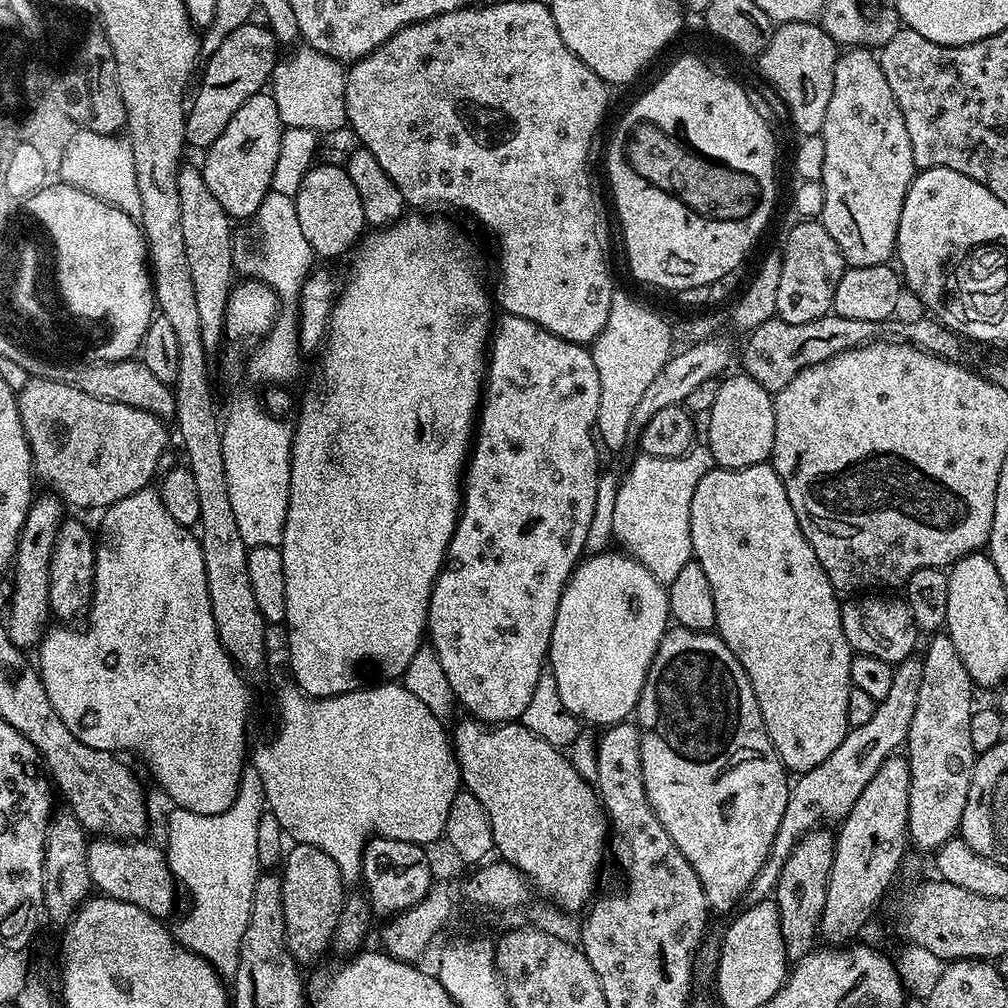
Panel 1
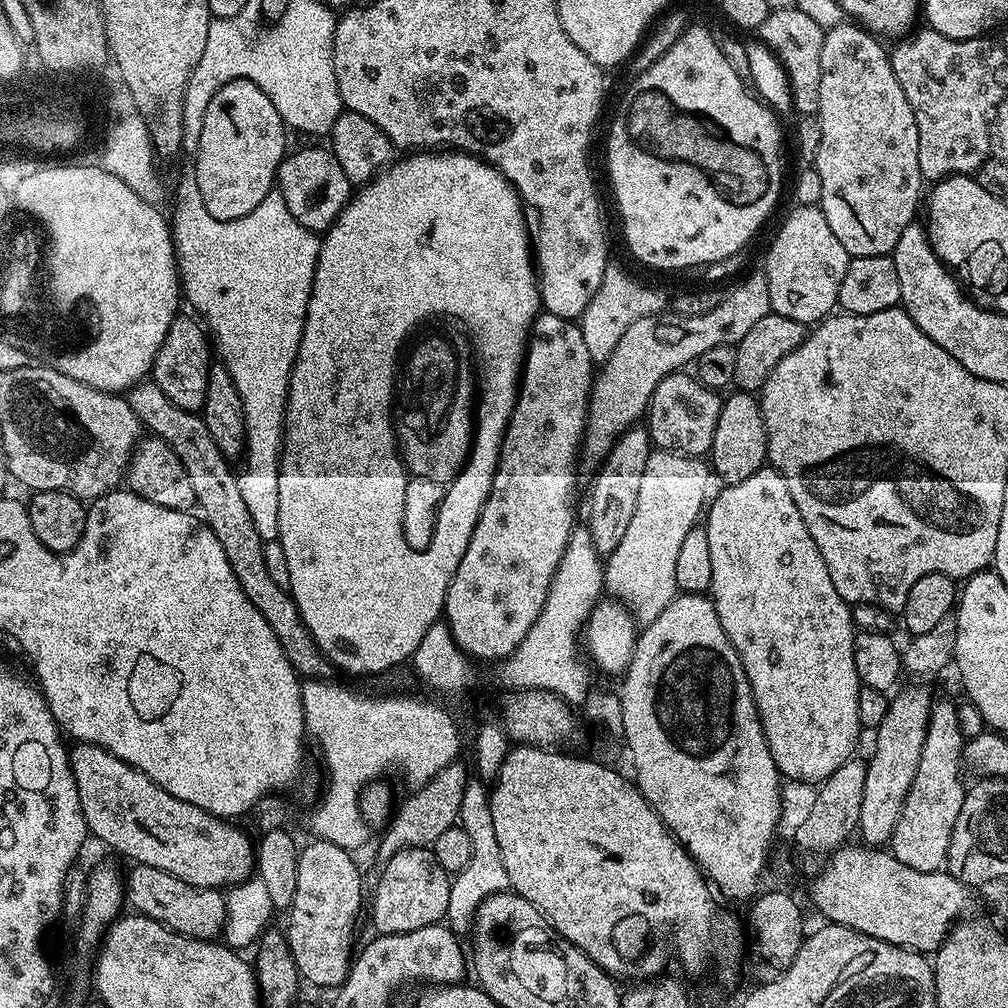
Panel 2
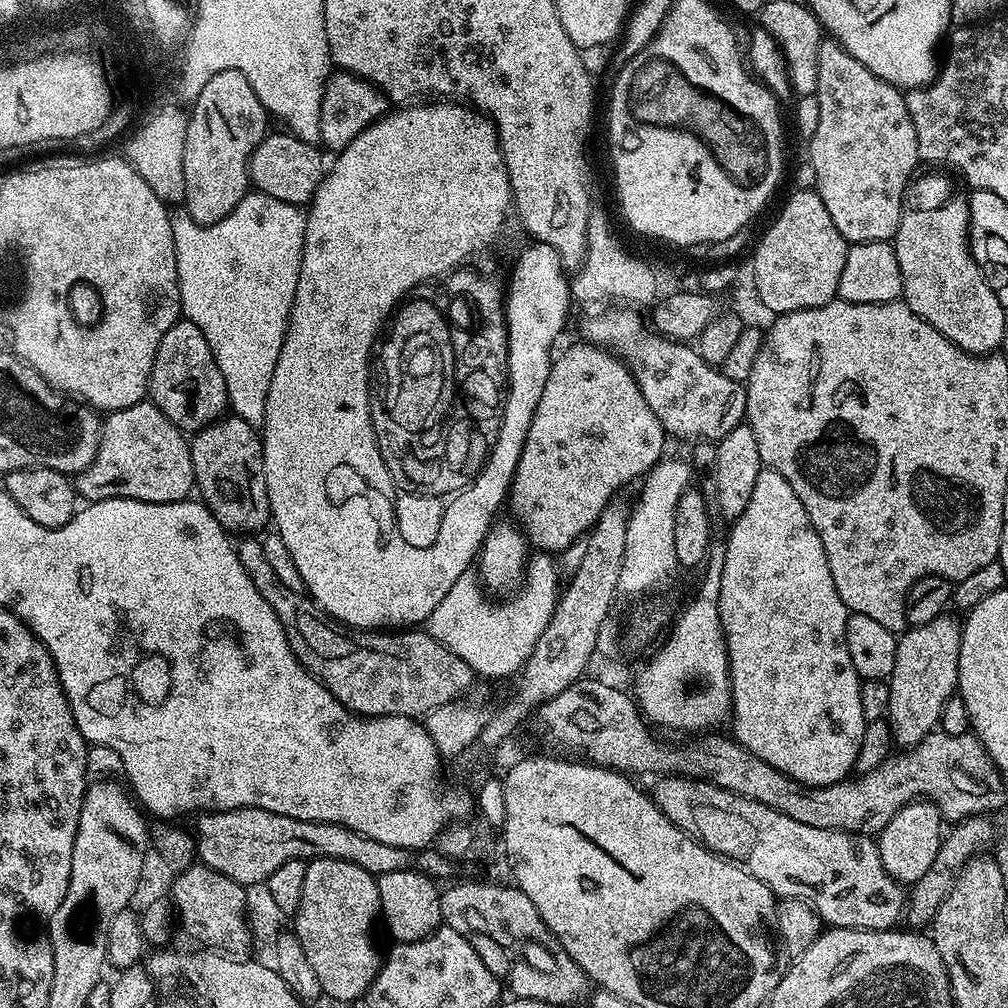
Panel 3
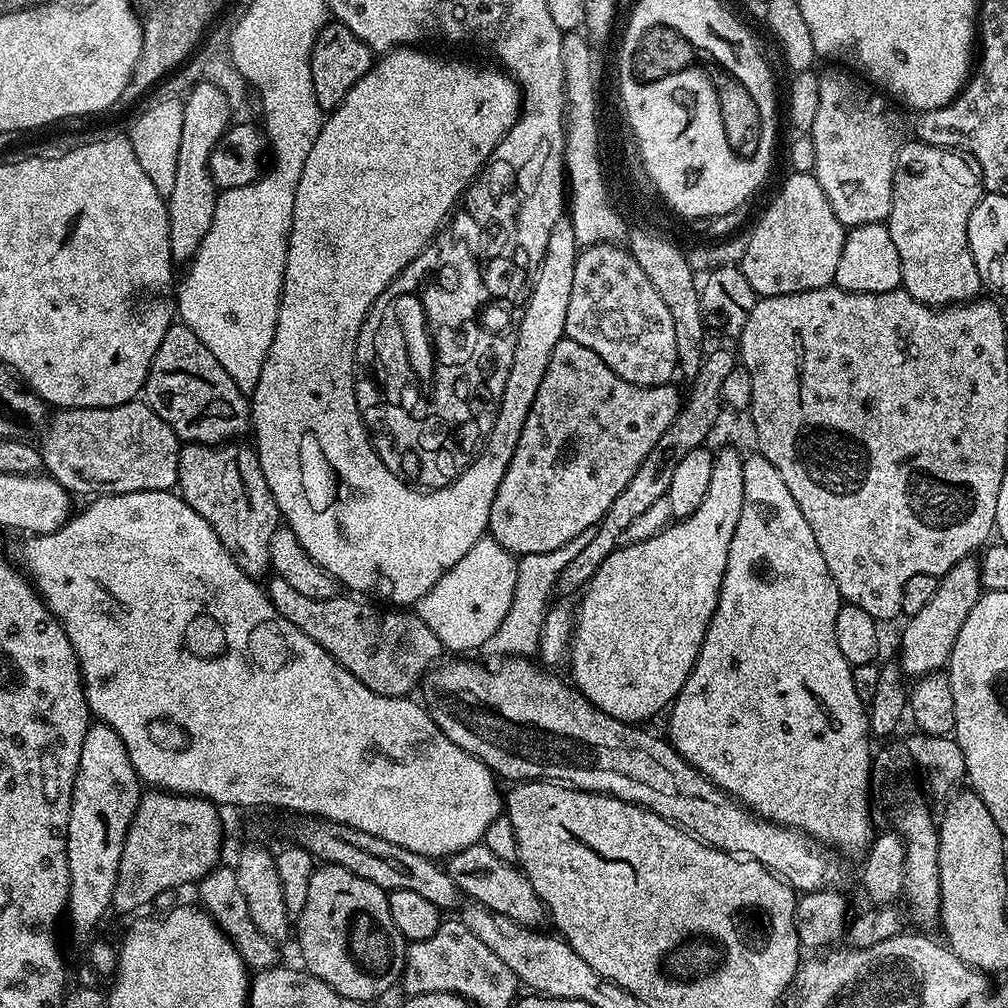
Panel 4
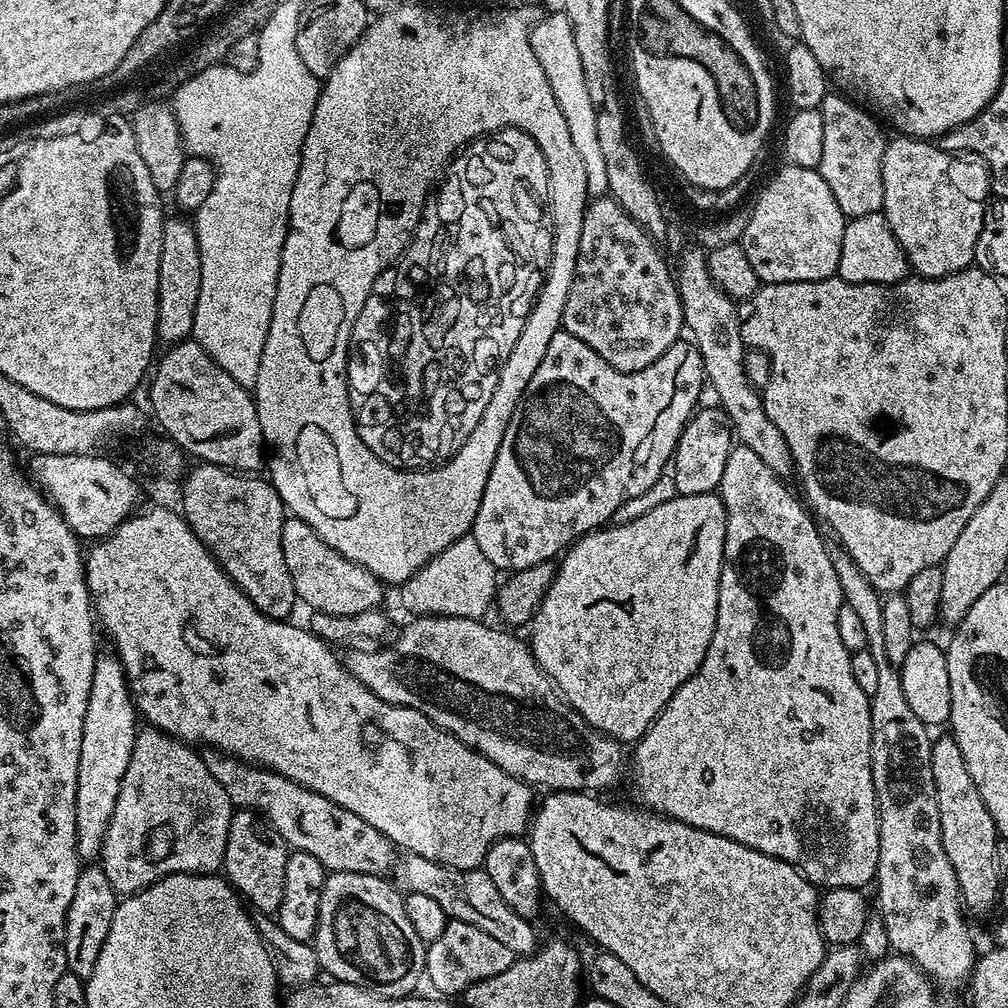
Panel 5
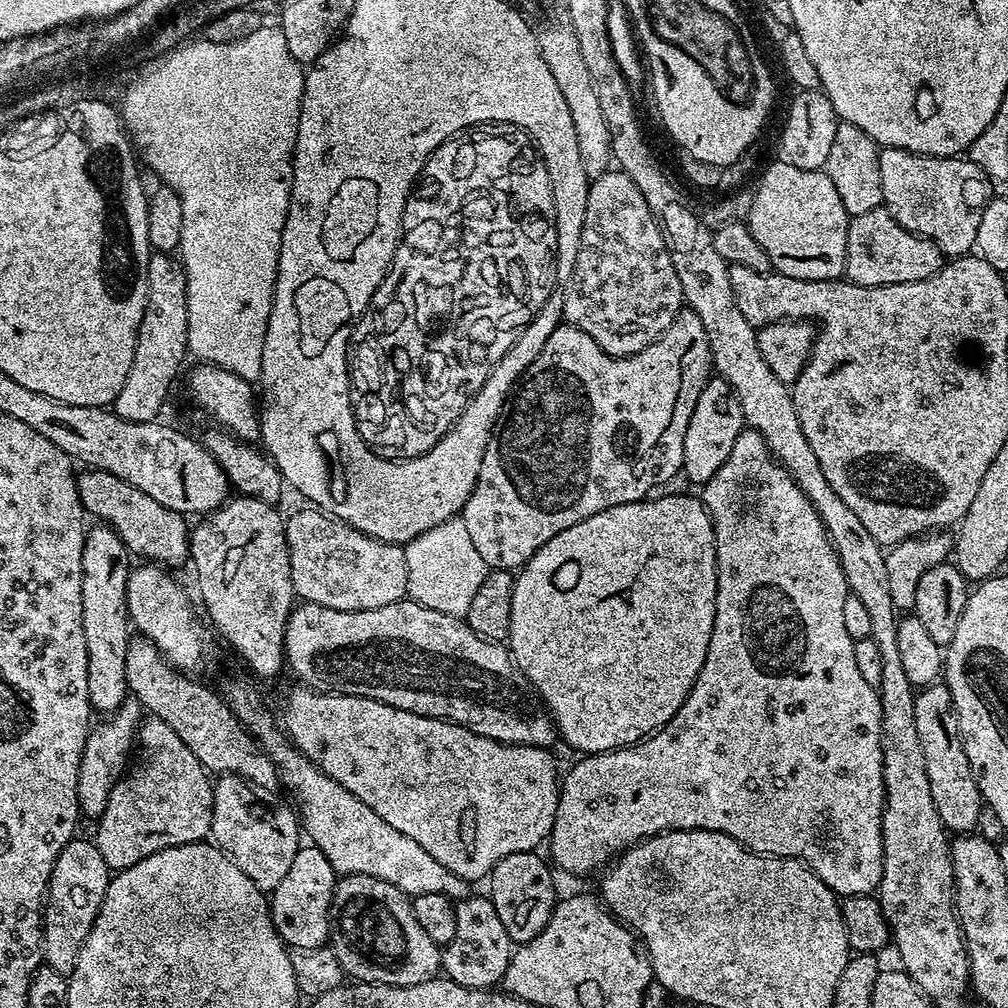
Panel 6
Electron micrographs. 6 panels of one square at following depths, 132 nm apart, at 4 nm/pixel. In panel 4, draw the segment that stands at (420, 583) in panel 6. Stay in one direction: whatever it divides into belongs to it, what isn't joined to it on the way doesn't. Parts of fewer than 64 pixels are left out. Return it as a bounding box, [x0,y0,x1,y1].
[414,534,517,654]

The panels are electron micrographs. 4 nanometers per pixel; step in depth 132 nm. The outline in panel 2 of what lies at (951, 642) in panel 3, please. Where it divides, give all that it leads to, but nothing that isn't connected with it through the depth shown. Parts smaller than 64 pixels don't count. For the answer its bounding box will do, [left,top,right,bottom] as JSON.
[858,688,934,846]

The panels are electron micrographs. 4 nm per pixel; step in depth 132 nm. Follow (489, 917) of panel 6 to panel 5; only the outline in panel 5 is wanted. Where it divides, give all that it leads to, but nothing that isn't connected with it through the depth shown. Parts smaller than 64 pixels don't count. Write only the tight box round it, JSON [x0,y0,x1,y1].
[424,919,514,997]

